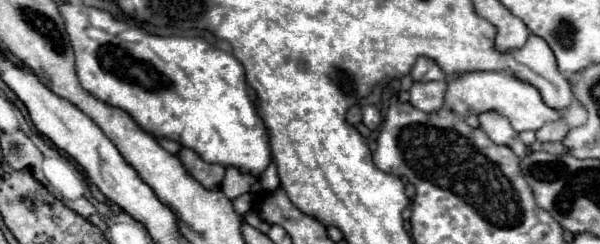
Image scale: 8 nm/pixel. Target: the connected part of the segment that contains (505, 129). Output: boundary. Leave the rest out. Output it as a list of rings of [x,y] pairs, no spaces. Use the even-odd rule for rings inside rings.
[[[482,112],[478,114],[480,120],[480,128],[490,136],[490,140],[494,140],[494,144],[502,144],[514,150],[514,154],[524,156],[526,154],[526,146],[520,142],[518,132],[510,126],[510,122],[500,116],[498,112]]]

